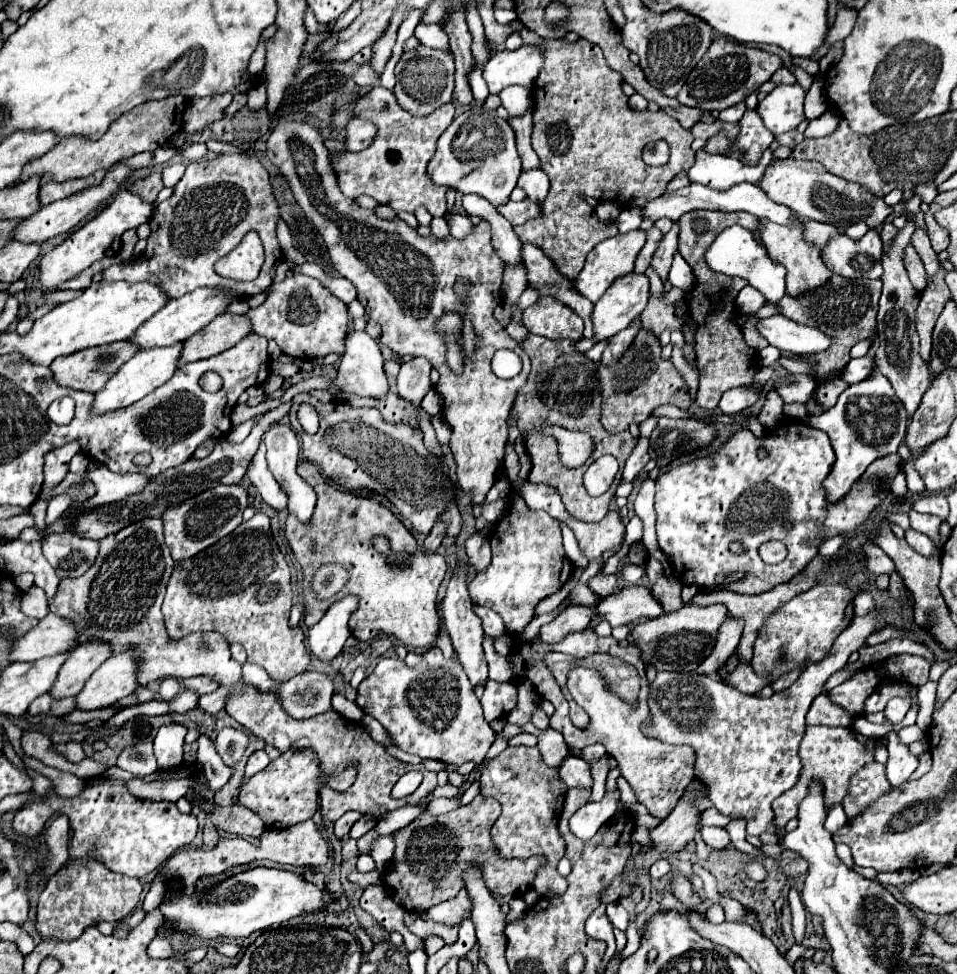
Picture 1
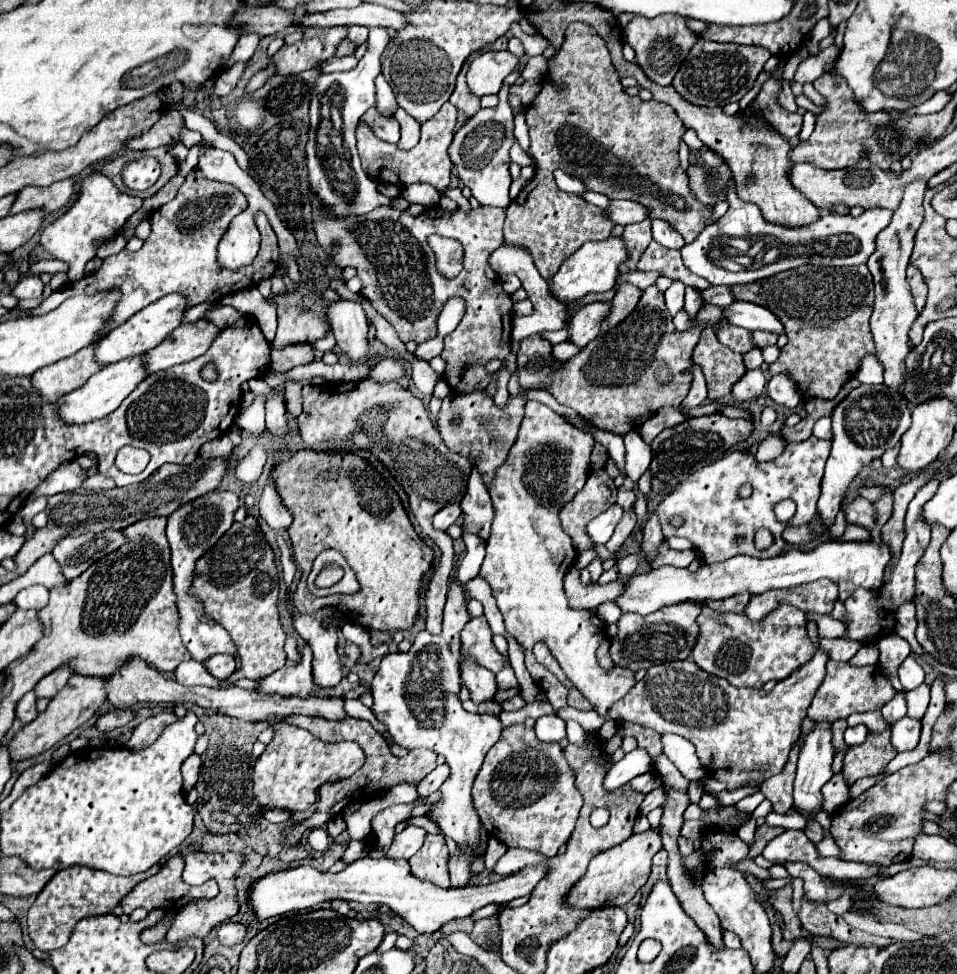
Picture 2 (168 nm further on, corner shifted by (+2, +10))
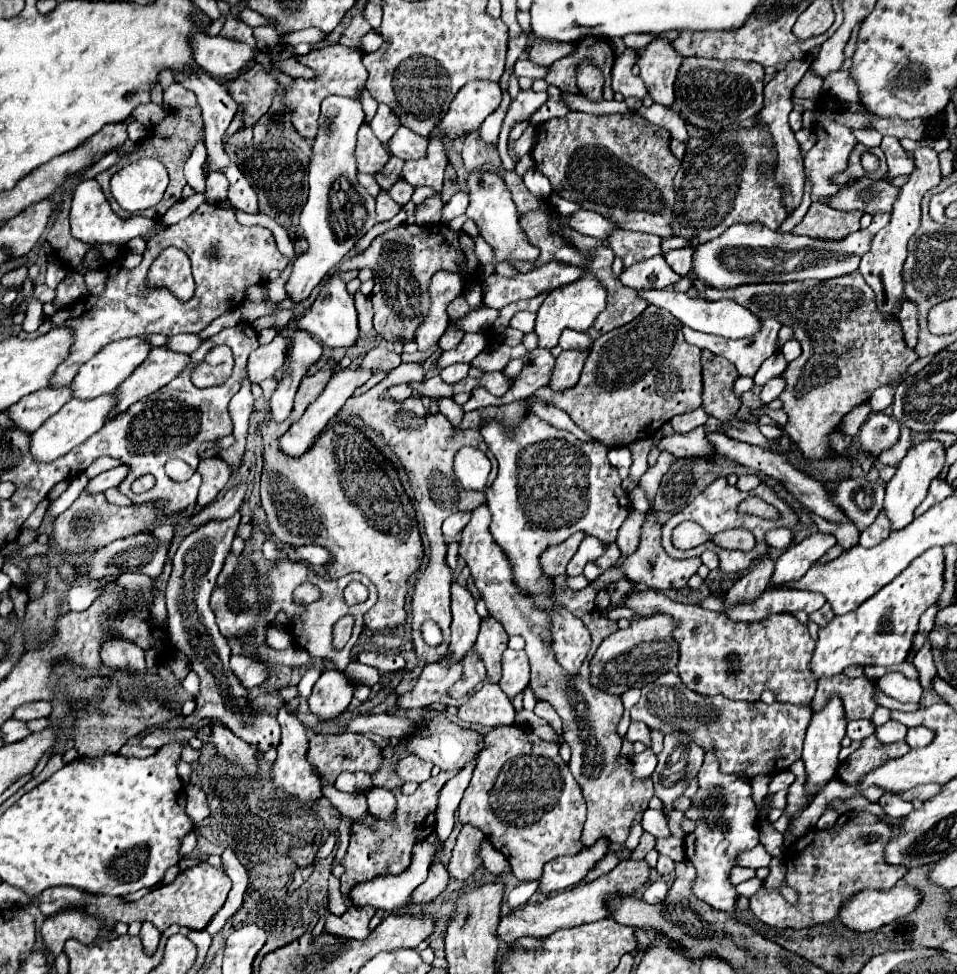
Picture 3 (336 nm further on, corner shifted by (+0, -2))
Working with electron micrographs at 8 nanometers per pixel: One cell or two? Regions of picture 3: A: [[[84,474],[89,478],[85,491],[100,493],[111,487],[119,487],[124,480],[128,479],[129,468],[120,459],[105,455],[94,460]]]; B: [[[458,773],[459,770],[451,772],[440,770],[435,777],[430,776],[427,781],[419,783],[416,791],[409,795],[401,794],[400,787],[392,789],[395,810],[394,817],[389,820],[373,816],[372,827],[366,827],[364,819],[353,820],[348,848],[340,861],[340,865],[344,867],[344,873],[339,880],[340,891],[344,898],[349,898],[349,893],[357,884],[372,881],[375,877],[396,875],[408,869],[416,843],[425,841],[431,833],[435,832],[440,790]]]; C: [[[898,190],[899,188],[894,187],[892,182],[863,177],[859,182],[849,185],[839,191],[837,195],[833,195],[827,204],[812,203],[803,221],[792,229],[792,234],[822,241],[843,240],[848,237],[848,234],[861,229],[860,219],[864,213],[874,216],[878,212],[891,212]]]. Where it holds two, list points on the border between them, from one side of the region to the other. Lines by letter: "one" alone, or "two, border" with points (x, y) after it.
A: two, border (122, 464), (100, 472), (89, 480)
B: one
C: two, border (827, 203), (841, 210), (859, 209), (865, 212)

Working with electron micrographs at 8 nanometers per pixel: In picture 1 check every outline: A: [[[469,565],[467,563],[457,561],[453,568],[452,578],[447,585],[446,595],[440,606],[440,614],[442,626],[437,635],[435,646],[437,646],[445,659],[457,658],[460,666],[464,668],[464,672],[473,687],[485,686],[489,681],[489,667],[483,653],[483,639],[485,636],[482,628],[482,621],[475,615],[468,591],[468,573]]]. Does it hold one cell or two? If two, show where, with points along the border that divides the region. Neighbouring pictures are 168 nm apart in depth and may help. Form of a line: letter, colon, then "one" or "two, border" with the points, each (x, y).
A: two, border (442, 624), (449, 636), (456, 656)

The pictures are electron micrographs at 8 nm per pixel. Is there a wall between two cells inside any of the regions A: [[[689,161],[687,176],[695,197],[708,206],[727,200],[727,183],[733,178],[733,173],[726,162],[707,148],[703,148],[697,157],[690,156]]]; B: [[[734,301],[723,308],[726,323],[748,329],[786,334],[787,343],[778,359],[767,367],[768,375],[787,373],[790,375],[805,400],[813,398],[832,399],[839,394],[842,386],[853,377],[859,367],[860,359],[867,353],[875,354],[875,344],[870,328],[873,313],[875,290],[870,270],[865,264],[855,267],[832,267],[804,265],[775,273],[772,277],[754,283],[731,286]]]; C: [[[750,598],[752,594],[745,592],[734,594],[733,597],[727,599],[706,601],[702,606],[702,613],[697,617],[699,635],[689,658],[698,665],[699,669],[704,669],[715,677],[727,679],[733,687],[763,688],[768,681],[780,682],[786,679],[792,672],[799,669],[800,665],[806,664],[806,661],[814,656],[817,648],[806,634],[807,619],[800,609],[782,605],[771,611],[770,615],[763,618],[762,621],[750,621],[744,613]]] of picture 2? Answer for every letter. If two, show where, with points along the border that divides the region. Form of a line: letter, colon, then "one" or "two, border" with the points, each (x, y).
A: one
B: two, border (735, 300), (749, 301), (765, 306), (781, 322), (785, 333)
C: two, border (704, 604), (718, 612), (743, 612)

